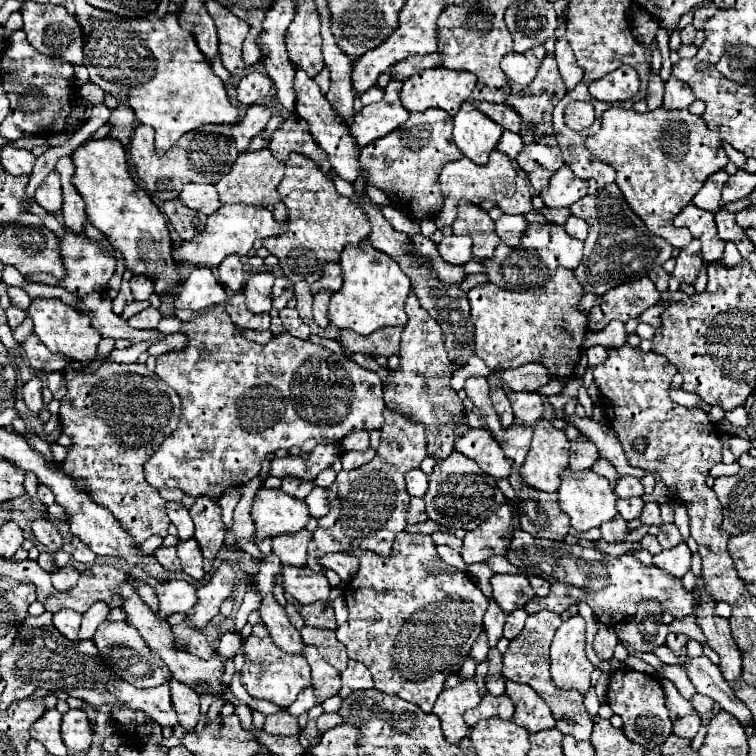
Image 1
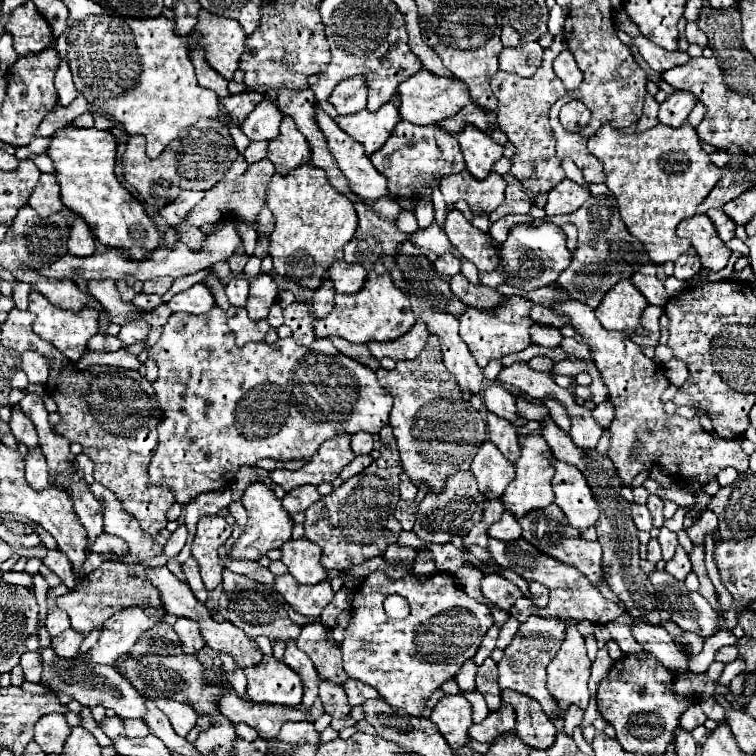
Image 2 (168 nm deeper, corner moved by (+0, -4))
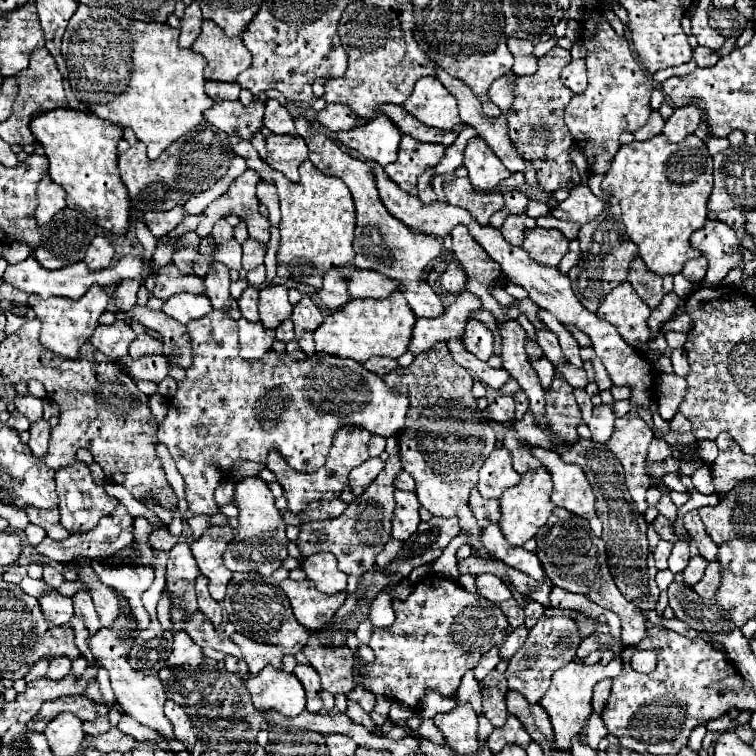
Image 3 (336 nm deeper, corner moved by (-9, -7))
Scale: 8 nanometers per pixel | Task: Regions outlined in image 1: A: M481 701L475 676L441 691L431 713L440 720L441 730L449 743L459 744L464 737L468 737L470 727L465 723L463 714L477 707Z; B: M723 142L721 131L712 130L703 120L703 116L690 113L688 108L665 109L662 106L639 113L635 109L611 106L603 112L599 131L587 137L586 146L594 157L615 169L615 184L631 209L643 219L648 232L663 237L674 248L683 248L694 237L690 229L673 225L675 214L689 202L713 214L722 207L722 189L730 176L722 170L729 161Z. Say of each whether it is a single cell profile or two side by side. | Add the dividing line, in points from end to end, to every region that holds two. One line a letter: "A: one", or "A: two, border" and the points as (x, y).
A: one
B: two, border (722, 170), (716, 170), (704, 180), (693, 194), (692, 201)

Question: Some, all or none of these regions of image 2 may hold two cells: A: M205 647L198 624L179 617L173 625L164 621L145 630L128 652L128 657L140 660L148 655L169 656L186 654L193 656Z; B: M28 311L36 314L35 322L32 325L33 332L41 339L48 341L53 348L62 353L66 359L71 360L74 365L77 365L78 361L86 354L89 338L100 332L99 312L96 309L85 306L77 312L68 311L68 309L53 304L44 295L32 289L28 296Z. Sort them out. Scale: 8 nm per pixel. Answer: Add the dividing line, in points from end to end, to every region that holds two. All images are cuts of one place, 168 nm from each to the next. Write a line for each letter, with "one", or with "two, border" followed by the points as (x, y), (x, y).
A: two, border (172, 625), (173, 631), (180, 641), (182, 653)
B: one

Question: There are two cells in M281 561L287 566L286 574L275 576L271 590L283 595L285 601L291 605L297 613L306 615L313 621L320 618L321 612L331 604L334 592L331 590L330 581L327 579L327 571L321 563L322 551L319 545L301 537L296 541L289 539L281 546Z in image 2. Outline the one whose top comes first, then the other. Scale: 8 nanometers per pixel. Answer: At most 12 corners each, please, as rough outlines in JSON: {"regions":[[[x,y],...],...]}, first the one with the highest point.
{"regions":[[[301,537],[281,546],[288,572],[307,586],[326,581],[319,545]],[[289,572],[270,589],[311,621],[334,599],[329,580],[307,586]]]}

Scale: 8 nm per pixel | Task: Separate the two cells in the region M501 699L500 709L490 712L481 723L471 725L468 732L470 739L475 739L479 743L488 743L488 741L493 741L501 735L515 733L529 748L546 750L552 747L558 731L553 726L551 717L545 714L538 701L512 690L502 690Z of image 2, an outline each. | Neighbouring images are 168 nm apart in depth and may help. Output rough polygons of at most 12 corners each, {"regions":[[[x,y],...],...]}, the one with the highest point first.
{"regions":[[[502,690],[515,734],[529,748],[552,747],[558,731],[538,701]],[[502,703],[468,735],[479,743],[516,732],[516,715]]]}

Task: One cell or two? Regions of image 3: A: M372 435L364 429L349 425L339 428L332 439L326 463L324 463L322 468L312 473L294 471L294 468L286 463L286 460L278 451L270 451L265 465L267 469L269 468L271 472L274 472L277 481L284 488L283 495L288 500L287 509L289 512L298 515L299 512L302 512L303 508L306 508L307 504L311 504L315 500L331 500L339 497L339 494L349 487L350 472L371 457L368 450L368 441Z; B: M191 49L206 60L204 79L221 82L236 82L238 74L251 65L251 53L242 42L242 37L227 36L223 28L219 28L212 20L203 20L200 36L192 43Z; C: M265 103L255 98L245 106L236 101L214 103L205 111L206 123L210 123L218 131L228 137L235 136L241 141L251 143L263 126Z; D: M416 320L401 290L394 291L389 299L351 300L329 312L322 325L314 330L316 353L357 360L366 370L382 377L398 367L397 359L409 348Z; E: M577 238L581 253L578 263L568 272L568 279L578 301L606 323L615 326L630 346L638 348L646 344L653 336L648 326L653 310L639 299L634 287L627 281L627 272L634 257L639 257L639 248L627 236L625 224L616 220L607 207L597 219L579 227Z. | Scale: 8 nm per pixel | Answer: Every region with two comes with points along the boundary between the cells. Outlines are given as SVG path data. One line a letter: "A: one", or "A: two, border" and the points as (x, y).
A: one
B: one
C: one
D: two, border (396, 359), (374, 355), (362, 363)
E: two, border (626, 281), (622, 281), (601, 302), (596, 312)

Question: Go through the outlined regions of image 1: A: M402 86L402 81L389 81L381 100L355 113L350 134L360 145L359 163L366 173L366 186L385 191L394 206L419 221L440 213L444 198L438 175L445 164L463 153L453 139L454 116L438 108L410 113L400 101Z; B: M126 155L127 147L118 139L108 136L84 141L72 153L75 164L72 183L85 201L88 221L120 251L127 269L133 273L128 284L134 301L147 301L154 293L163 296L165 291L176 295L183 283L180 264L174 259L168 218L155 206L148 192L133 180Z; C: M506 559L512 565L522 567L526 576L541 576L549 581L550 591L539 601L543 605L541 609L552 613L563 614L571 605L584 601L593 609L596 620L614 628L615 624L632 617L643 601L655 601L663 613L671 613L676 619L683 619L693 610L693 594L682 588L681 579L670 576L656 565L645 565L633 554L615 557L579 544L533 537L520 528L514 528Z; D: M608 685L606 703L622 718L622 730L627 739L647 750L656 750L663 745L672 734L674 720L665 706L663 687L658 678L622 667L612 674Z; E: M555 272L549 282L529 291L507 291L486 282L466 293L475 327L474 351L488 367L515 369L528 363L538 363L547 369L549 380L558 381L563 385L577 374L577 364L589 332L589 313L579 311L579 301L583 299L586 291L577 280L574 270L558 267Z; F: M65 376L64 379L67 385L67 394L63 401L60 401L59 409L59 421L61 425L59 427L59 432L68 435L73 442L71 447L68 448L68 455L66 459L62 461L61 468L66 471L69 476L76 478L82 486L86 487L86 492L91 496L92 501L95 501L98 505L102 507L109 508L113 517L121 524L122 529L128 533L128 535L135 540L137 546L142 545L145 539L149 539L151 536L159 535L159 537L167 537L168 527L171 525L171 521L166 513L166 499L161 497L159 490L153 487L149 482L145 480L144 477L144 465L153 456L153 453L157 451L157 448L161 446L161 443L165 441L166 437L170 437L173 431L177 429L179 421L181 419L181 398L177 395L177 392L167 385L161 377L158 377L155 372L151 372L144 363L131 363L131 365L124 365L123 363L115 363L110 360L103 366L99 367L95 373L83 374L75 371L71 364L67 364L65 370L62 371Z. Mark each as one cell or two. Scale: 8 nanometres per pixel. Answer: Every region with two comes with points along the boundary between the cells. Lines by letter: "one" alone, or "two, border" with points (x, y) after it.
A: two, border (410, 113), (408, 118), (399, 127), (360, 147)
B: two, border (134, 275), (145, 274), (151, 281), (154, 292)
C: one
D: one
E: one
F: one

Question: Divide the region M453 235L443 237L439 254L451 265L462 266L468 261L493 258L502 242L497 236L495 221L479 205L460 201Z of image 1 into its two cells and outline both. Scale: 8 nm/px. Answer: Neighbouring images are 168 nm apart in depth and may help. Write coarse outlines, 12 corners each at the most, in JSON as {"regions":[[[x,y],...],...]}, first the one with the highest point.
{"regions":[[[458,204],[453,234],[471,237],[476,260],[493,258],[502,242],[489,213]],[[449,235],[438,245],[451,265],[474,260],[470,236]]]}

